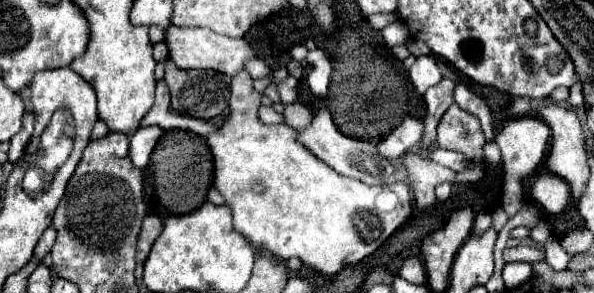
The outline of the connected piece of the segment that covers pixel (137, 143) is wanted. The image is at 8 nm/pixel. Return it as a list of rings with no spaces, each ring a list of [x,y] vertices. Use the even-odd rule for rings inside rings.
[[[141,127],[131,135],[129,157],[135,167],[139,167],[139,169],[147,167],[151,151],[155,149],[161,135],[163,135],[163,131],[159,127]]]

